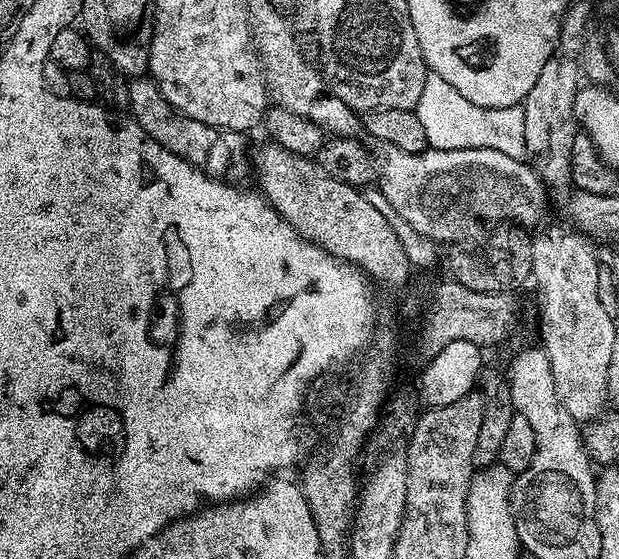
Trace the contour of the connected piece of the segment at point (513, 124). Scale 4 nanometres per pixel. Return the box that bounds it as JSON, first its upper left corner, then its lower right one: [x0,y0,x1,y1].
[414,71,526,160]

